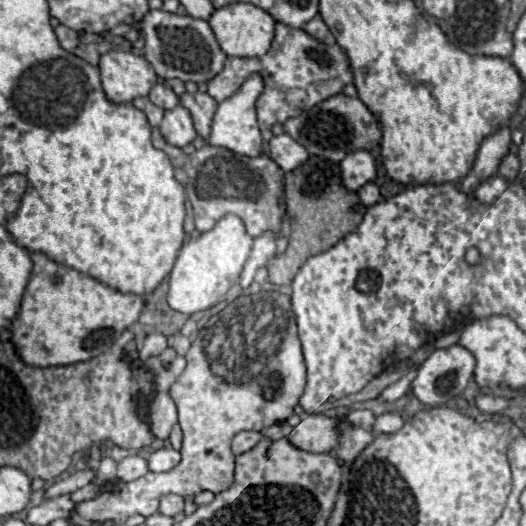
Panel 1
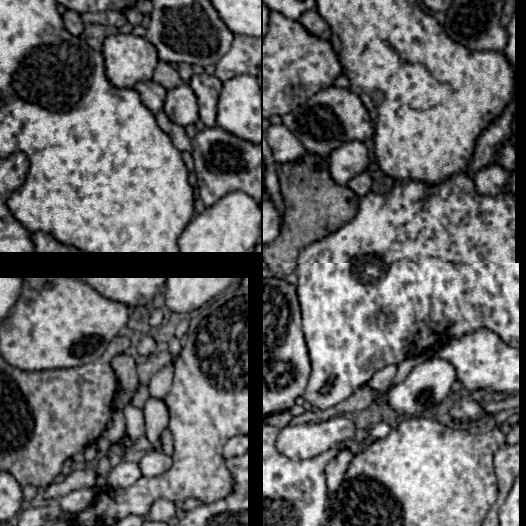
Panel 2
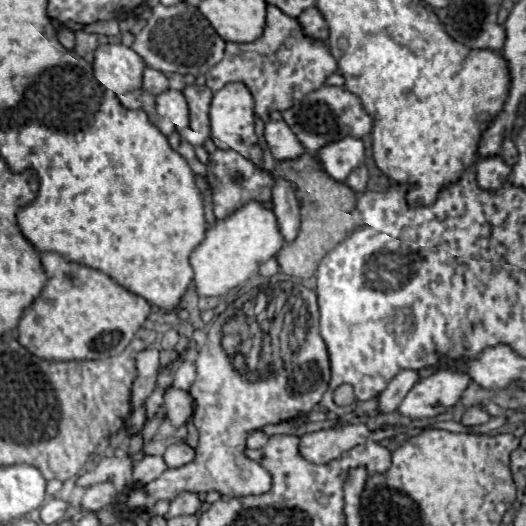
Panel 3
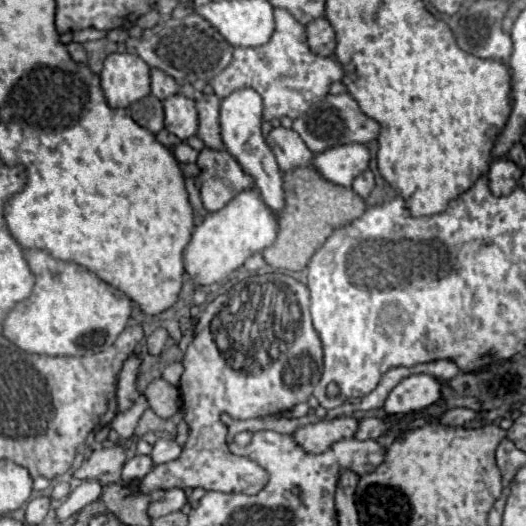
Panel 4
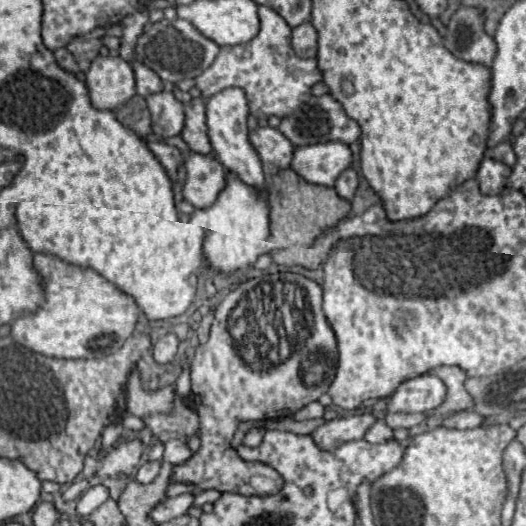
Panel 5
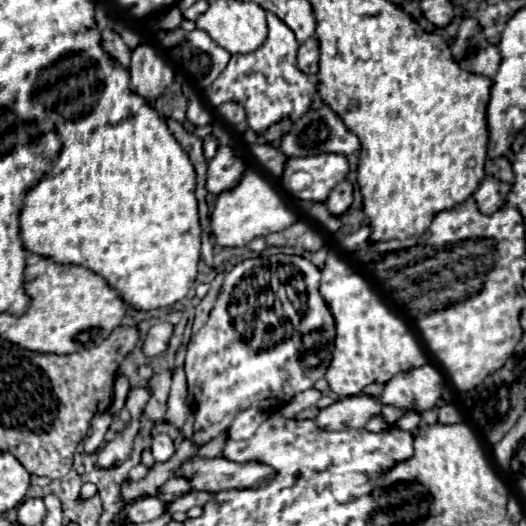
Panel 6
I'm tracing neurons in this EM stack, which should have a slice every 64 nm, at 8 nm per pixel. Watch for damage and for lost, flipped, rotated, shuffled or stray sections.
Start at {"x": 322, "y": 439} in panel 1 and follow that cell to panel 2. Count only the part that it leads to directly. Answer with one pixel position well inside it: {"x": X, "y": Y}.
{"x": 305, "y": 442}

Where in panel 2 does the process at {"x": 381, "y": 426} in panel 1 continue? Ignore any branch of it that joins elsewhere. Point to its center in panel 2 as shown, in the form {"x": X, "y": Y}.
{"x": 379, "y": 431}

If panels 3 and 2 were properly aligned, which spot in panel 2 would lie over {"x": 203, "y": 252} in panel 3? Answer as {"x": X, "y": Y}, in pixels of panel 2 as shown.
{"x": 190, "y": 235}

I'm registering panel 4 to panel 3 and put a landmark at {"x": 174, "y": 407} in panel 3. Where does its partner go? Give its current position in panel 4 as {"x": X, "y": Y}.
{"x": 164, "y": 402}

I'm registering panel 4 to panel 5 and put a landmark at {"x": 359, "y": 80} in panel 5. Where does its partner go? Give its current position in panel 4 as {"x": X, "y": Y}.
{"x": 371, "y": 81}

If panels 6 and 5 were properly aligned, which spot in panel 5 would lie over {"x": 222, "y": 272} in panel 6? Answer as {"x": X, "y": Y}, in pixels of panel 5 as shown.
{"x": 223, "y": 289}

